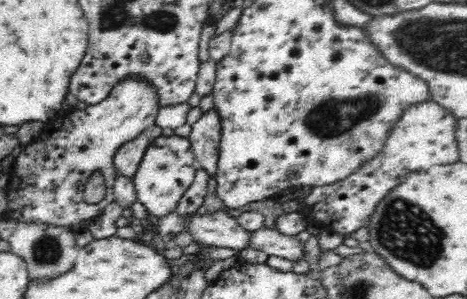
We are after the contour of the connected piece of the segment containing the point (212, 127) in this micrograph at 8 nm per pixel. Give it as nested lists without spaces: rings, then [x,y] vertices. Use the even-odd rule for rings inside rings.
[[[218,107],[206,109],[199,120],[192,125],[189,136],[197,164],[208,169],[212,176],[216,170],[219,158],[221,140],[222,115]]]

